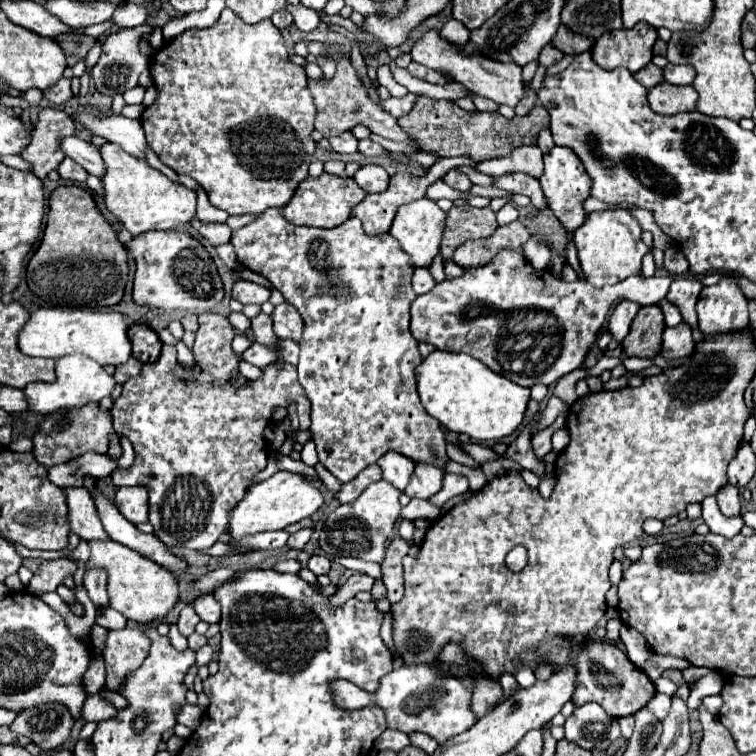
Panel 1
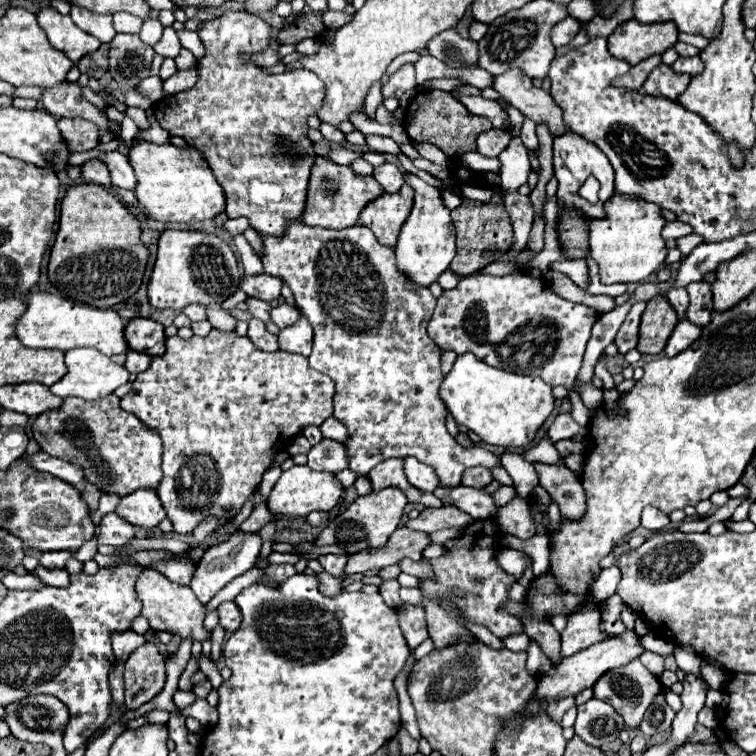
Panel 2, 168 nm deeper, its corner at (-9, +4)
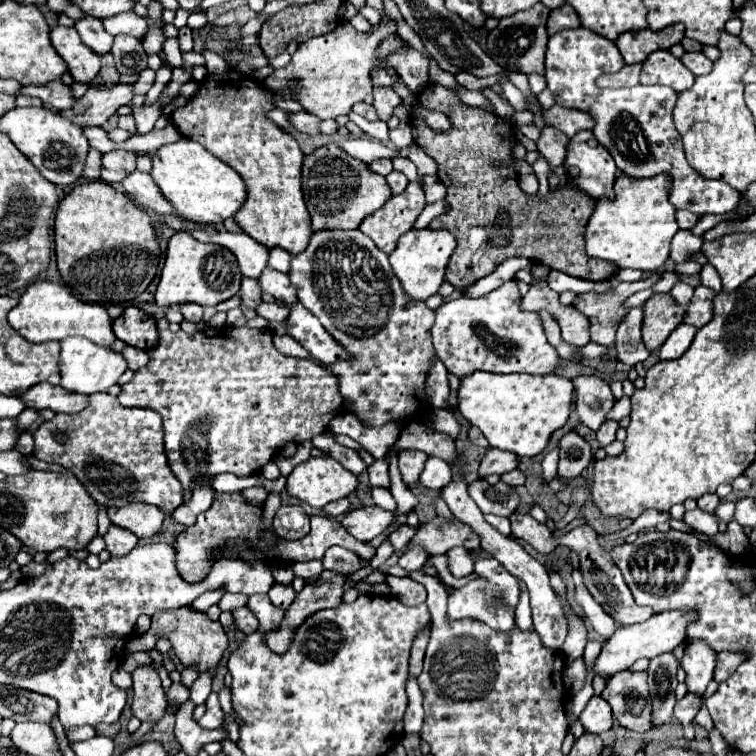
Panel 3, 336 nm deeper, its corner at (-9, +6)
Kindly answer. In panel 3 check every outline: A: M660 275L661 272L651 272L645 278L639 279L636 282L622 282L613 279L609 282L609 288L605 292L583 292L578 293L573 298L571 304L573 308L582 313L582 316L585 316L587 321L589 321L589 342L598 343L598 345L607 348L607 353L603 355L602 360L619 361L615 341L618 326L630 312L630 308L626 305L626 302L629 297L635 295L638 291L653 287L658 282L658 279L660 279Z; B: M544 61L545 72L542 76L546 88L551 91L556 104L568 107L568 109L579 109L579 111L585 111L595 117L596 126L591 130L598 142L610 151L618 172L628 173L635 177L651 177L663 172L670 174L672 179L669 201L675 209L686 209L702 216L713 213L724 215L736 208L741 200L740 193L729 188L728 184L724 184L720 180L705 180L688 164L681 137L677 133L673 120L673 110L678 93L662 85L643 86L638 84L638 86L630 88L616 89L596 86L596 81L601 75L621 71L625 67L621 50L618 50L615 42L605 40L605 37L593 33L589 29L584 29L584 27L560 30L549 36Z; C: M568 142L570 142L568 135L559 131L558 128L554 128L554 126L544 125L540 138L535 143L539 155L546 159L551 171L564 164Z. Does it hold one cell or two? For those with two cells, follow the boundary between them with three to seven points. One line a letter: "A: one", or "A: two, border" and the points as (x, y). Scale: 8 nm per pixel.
A: one
B: one
C: one

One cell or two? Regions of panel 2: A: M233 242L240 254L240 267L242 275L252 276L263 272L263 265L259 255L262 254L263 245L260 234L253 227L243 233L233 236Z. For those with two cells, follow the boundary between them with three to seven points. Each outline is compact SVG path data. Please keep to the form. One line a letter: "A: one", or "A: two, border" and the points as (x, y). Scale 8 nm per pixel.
A: two, border (241, 234), (250, 245), (258, 256)

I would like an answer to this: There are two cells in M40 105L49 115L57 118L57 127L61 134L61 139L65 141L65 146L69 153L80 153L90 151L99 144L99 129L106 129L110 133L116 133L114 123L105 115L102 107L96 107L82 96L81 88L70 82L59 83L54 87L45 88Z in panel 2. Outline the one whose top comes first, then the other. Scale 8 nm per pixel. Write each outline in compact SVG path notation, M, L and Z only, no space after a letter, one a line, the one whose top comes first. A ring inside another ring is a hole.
M70 82L45 88L40 105L43 110L57 120L60 120L60 118L81 118L94 123L99 129L116 133L114 123L105 115L104 109L87 101L82 96L81 88Z
M60 118L57 127L69 153L90 151L99 144L99 128L81 118Z

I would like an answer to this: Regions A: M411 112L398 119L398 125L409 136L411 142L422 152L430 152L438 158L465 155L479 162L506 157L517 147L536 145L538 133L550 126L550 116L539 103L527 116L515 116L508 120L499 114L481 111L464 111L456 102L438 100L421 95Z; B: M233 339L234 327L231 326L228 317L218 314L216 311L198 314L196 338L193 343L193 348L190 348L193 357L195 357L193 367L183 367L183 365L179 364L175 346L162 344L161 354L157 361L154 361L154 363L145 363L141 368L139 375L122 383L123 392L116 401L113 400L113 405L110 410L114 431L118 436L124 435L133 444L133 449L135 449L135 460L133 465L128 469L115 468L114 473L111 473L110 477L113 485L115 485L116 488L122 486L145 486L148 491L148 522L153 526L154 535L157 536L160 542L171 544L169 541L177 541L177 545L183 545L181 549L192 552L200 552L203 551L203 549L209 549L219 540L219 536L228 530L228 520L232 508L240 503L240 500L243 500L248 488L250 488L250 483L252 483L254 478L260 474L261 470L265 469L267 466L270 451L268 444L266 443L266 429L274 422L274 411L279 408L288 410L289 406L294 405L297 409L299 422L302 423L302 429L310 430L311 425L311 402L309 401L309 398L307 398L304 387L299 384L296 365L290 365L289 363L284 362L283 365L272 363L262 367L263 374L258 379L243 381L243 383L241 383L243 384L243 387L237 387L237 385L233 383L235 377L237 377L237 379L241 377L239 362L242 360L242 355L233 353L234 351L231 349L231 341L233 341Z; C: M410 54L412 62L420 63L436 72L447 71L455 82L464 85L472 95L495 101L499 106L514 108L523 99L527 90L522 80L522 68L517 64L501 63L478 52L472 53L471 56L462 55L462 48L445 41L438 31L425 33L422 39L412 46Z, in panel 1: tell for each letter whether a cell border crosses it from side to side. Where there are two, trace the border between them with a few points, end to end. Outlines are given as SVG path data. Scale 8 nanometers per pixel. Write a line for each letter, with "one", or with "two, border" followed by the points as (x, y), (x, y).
A: one
B: one
C: one

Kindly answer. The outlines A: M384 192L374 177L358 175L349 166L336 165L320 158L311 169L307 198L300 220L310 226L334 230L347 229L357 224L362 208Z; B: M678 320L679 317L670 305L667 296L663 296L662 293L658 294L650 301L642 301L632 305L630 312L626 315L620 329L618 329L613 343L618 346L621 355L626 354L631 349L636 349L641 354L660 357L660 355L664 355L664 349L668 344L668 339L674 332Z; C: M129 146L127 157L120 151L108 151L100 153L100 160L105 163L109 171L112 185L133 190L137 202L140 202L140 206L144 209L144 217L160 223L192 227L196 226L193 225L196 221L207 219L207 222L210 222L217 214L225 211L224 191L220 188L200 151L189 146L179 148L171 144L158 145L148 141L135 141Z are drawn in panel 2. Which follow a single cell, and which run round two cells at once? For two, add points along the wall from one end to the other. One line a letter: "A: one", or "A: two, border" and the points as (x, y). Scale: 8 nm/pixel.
A: one
B: two, border (647, 302), (638, 325), (638, 340), (635, 348)
C: two, border (127, 157), (135, 175), (134, 189)

